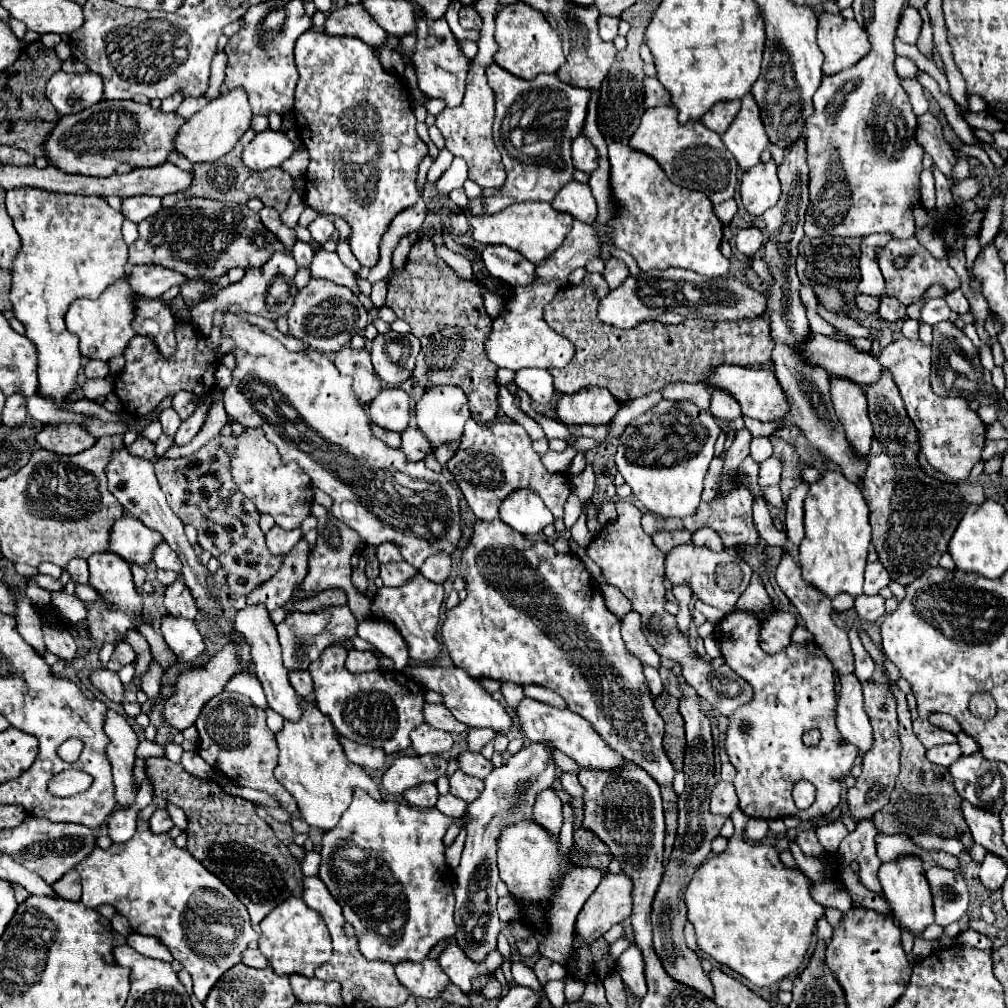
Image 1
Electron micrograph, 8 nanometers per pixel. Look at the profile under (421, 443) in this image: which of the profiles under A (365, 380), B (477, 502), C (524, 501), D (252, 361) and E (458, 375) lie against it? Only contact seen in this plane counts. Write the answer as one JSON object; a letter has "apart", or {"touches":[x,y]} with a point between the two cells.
{"A":"apart","B":"apart","C":"apart","D":{"touches":[408,458]},"E":"apart"}

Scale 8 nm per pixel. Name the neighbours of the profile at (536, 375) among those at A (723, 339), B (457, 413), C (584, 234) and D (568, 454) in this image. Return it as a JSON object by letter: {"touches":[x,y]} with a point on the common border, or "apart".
{"A":{"touches":[552,380]},"B":"apart","C":{"touches":[533,367]},"D":"apart"}

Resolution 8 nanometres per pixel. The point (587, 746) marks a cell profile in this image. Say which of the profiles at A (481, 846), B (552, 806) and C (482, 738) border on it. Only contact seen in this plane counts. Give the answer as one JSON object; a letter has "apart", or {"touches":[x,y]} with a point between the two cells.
{"A":{"touches":[543,741]},"B":"apart","C":"apart"}

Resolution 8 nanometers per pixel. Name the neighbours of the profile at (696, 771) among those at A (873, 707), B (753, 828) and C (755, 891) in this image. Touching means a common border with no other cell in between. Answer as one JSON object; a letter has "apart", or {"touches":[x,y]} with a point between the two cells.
{"A":"apart","B":"apart","C":{"touches":[689,883]}}

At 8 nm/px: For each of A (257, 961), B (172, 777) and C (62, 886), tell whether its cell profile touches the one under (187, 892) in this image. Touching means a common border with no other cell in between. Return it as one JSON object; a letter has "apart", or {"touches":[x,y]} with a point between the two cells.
{"A":{"touches":[243,953]},"B":{"touches":[223,882]},"C":{"touches":[80,882]}}

